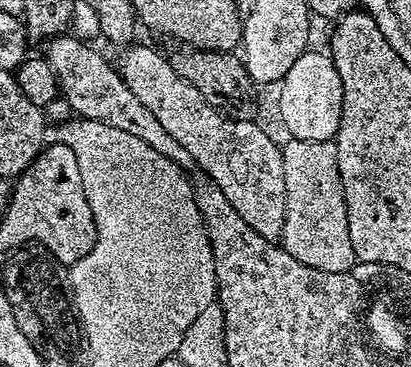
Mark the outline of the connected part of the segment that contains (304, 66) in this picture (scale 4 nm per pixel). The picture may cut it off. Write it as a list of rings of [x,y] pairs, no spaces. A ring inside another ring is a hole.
[[[314,48],[306,49],[279,81],[278,89],[280,89],[280,118],[292,138],[319,142],[330,142],[335,139],[340,127],[342,82],[327,53],[319,54]]]

